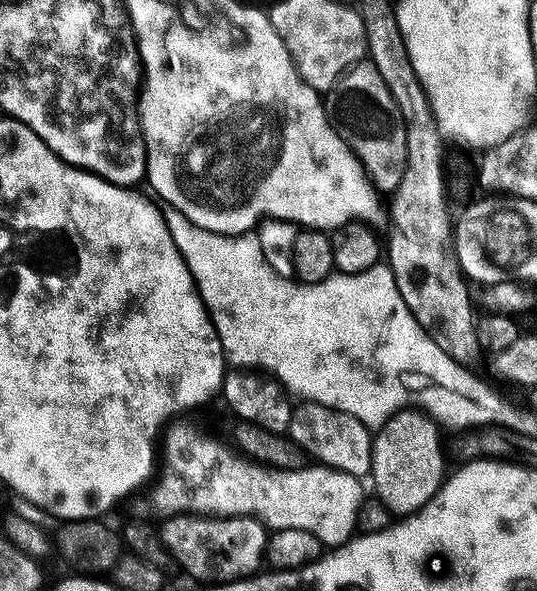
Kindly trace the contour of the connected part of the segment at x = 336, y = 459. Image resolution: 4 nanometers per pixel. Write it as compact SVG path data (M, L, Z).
M306 401L298 406L295 406L290 413L288 439L299 452L310 454L314 458L311 460L317 461L321 466L331 467L333 471L343 471L348 475L359 477L369 476L372 461L371 428L366 427L359 419L348 413L319 403Z

